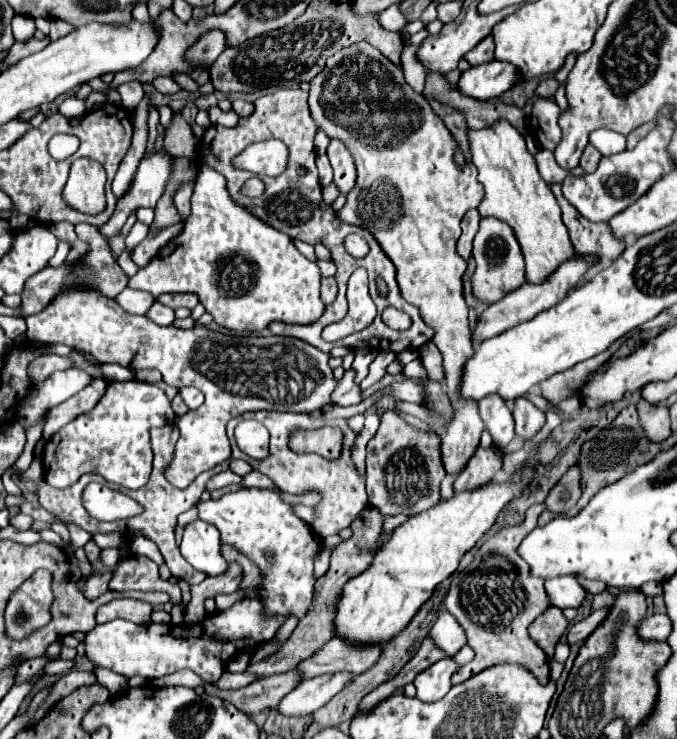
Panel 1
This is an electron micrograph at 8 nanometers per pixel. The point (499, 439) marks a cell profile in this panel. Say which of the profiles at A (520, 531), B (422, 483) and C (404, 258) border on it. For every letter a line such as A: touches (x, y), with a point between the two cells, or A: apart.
A: apart
B: apart
C: touches (480, 414)

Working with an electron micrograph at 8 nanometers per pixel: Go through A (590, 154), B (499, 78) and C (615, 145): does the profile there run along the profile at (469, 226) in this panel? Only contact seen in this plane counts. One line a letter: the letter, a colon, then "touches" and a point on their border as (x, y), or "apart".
A: apart
B: apart
C: apart

